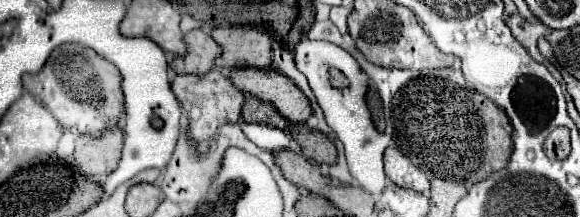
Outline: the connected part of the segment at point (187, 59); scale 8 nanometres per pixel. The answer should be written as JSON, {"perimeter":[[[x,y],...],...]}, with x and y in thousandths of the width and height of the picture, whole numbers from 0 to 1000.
{"perimeter":[[[347,134],[326,143],[319,161],[319,207],[322,207],[322,244],[295,281],[295,318],[302,336],[329,336],[350,355],[367,318],[371,272],[381,253],[378,207]]]}

